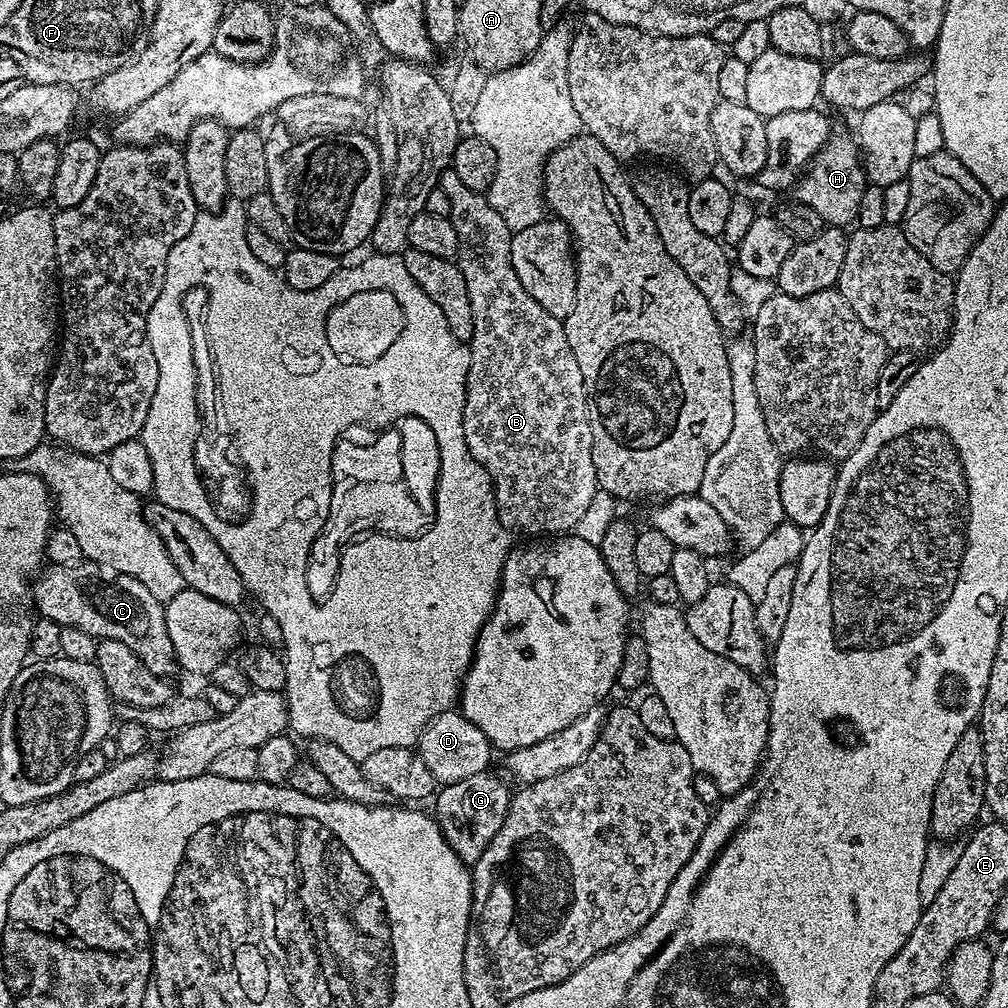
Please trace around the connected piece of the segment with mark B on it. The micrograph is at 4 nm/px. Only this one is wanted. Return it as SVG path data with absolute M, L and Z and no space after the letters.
M447 171L440 177L438 185L450 198L451 222L454 230L458 230L458 250L454 257L462 270L462 278L466 278L466 290L470 290L470 310L474 310L474 334L470 341L472 349L472 361L466 378L466 402L464 403L464 417L462 418L462 430L466 438L466 446L470 454L484 467L486 474L492 479L492 493L496 495L496 509L502 526L513 534L521 532L524 538L548 538L553 534L568 534L576 529L578 520L593 501L598 489L596 483L596 471L594 470L594 458L592 457L592 431L588 421L588 395L582 382L582 370L578 370L578 362L574 358L574 350L570 350L570 342L566 342L566 330L563 319L538 306L534 298L518 282L518 274L514 274L514 266L510 258L510 246L514 233L502 222L502 214L490 206L487 195L482 192L472 192L458 178L454 171Z

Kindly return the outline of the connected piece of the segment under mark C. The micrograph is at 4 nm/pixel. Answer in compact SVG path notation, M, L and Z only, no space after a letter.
M84 562L79 568L48 566L35 577L31 590L35 611L43 619L58 622L61 628L86 630L86 634L95 636L97 640L113 640L122 642L122 646L130 646L130 650L134 650L134 654L142 658L150 674L172 678L172 675L178 672L174 642L170 642L170 630L166 630L164 604L158 598L154 598L154 594L150 594L150 590L146 590L146 586L138 582L138 578L91 562Z

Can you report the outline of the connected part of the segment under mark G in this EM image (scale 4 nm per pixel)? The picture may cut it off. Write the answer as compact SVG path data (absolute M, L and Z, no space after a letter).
M495 771L470 774L470 778L462 778L462 782L443 785L435 793L436 812L434 819L442 830L445 842L454 850L454 854L463 864L469 866L478 862L482 854L486 854L486 846L494 842L494 834L502 830L502 822L506 822L508 807L512 805L513 793L494 774Z

